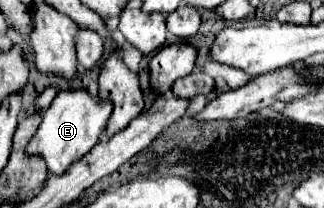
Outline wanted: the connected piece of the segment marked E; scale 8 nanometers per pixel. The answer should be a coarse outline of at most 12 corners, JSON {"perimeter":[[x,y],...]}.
{"perimeter":[[60,91],[26,147],[52,175],[100,139],[112,103]]}

